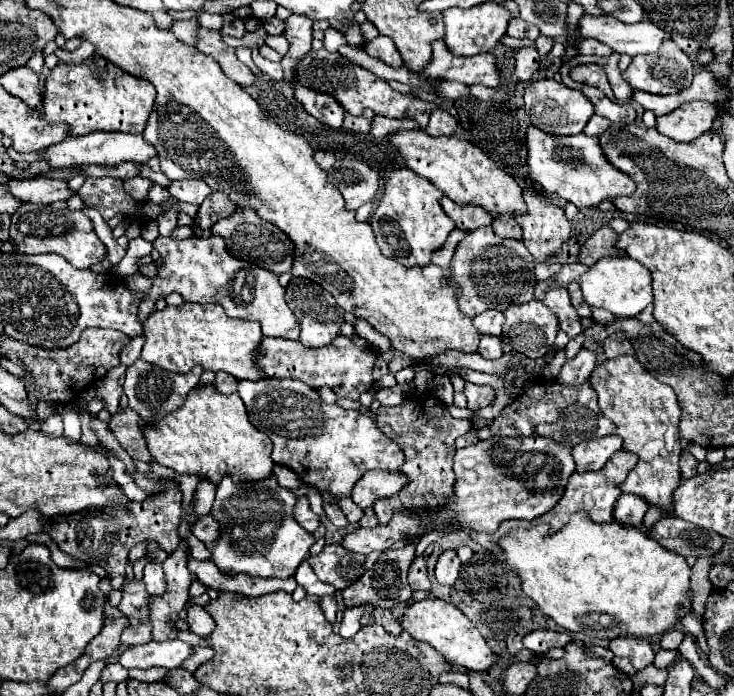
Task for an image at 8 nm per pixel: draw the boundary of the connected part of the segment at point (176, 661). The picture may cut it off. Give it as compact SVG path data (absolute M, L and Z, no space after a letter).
M150 641L146 645L128 647L120 655L120 665L124 669L150 669L150 667L168 667L176 669L180 663L190 657L192 647L184 641Z

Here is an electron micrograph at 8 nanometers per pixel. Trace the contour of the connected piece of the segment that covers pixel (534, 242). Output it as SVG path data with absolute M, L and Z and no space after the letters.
M524 191L528 205L526 217L516 217L522 227L522 243L528 247L536 263L546 263L562 251L562 245L572 237L570 221L558 205L542 201L536 193Z

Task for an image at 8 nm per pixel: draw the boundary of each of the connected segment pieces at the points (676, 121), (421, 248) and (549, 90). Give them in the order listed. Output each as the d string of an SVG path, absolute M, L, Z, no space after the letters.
M690 101L674 113L658 117L658 131L674 141L694 141L710 131L718 109L706 101Z
M408 169L392 171L390 179L386 181L380 205L370 219L376 241L386 257L400 261L406 267L430 265L432 253L442 249L448 235L456 229L456 223L450 221L440 207L442 195L444 193L428 179L412 175Z
M554 79L532 81L526 87L524 103L526 103L526 113L532 121L532 125L546 131L546 133L550 133L550 135L576 135L576 133L582 133L586 123L594 115L594 105L590 103L590 99L582 91L570 89L564 83L558 83Z

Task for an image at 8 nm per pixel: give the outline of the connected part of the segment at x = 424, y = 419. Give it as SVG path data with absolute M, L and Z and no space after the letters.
M414 395L408 397L402 405L394 407L378 407L376 411L376 427L396 441L406 461L402 465L402 473L410 479L410 483L394 497L386 501L376 501L374 511L378 515L378 523L386 525L396 511L436 511L444 507L454 497L454 483L456 475L452 471L452 459L456 453L454 441L472 429L472 421L468 419L454 419L444 403L434 399L432 395Z

